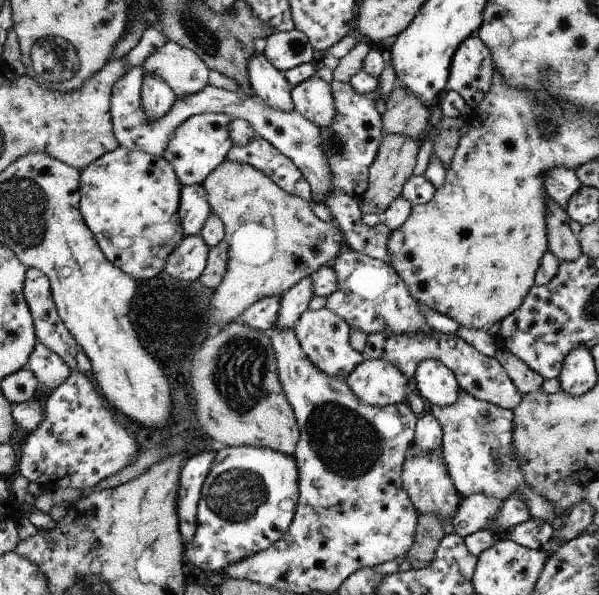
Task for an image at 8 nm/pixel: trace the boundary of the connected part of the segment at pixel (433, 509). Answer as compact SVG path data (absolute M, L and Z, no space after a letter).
M428 412L418 417L414 442L412 452L408 453L403 462L403 489L407 491L417 511L441 514L445 534L454 533L454 516L462 502L462 497L456 490L442 457L443 429L435 415Z

